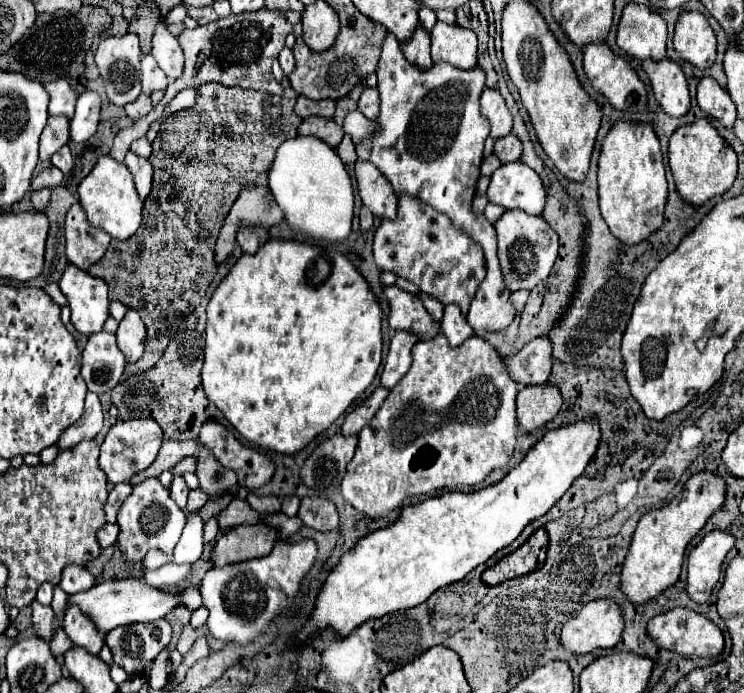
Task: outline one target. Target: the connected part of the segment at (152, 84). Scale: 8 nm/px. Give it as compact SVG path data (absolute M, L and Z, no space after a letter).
M145 55L141 61L141 83L145 95L151 95L153 91L163 91L167 87L167 77L155 65L155 59L151 55Z

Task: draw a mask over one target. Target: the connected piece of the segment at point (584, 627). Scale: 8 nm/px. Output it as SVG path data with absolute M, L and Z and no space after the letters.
M611 597L589 601L575 619L561 631L561 643L575 653L589 653L595 647L615 647L625 629L623 609Z

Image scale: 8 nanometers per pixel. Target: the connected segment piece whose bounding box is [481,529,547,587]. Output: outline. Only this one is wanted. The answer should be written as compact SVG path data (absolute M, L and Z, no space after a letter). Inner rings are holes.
M537 529L517 551L505 555L497 565L489 567L481 575L481 579L493 587L507 579L515 579L531 571L537 571L539 567L543 567L545 551L547 551L547 533L545 529Z

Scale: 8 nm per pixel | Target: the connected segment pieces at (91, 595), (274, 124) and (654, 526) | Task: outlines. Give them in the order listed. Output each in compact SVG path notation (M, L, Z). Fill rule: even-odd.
M119 579L119 581L103 581L93 585L85 593L75 593L67 597L67 607L77 605L89 619L97 625L97 629L105 635L115 627L129 625L129 623L149 623L164 618L167 613L177 606L189 607L191 611L201 607L201 593L197 587L179 588L176 595L164 590L149 587L145 581L139 579Z
M207 83L199 87L197 103L193 107L177 111L161 123L161 129L153 141L153 153L149 157L155 175L151 193L145 199L143 223L127 241L113 239L105 257L95 263L93 269L89 269L91 275L105 279L109 285L109 299L117 299L127 307L133 307L147 327L145 355L141 361L127 365L125 377L151 369L163 357L173 333L177 333L185 317L193 313L193 309L205 297L205 291L217 273L213 251L223 217L229 213L239 193L249 189L253 181L267 169L279 143L297 135L301 117L295 115L293 107L293 99L241 87L225 87L221 83Z
M701 471L695 473L685 483L683 491L667 507L653 509L639 519L621 577L621 587L633 603L645 603L677 583L689 541L703 529L703 525L709 521L713 513L723 509L725 499L727 499L725 479L717 473Z

